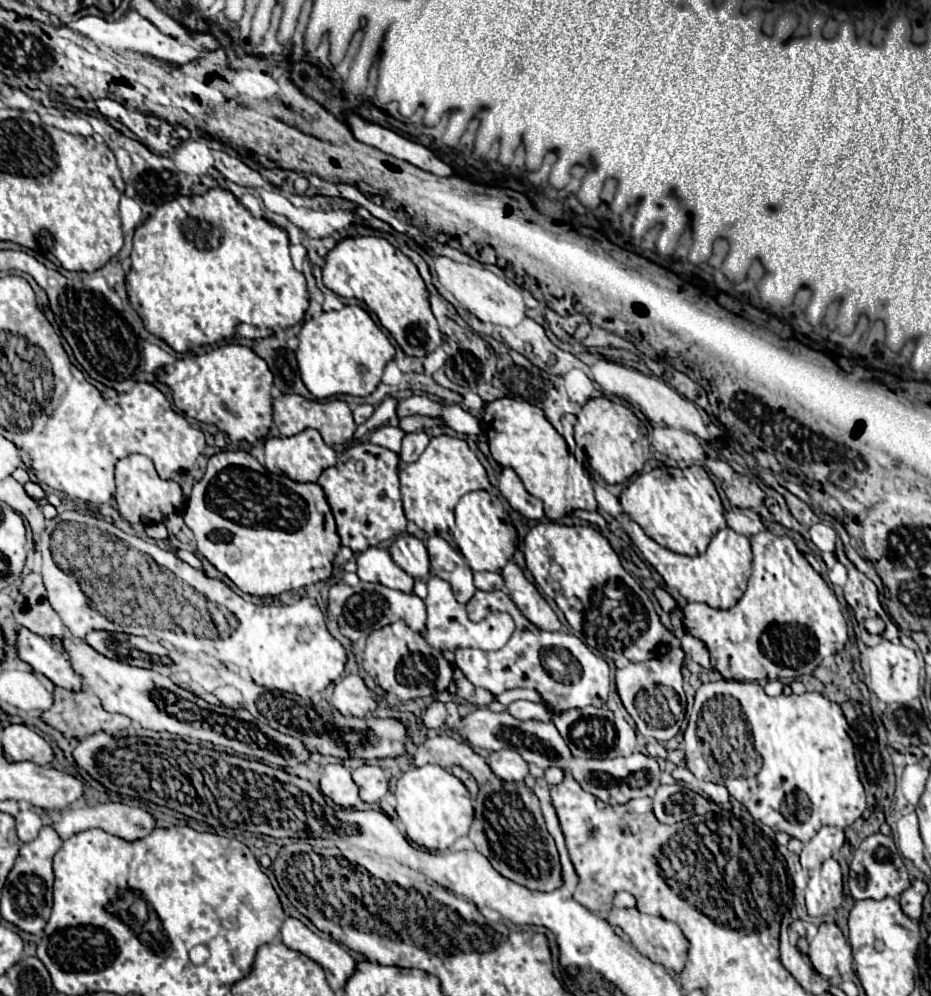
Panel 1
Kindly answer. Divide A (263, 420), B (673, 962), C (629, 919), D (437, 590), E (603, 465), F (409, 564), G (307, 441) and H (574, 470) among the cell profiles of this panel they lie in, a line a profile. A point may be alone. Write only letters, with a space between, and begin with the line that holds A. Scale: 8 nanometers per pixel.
A
B C
D
E
F
G
H

